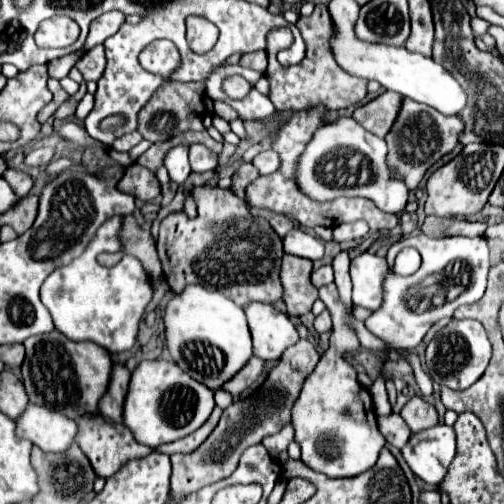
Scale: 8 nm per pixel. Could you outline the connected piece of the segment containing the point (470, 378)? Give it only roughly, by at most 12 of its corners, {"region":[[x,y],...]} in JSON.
{"region":[[452,320],[426,348],[428,374],[466,390],[492,344],[478,320]]}

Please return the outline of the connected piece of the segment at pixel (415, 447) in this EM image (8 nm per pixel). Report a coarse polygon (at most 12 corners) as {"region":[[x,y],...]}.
{"region":[[438,424],[412,434],[402,456],[438,486],[456,456],[454,430]]}

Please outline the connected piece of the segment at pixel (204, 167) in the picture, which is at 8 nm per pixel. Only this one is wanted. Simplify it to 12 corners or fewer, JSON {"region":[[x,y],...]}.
{"region":[[202,144],[190,146],[192,172],[212,172],[218,158]]}

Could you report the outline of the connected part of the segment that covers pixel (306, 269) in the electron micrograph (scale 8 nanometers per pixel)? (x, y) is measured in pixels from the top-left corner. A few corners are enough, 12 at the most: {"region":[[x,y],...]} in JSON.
{"region":[[286,254],[282,286],[288,316],[312,310],[312,262]]}

